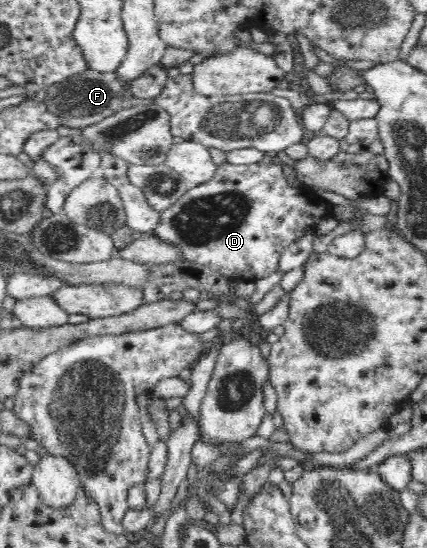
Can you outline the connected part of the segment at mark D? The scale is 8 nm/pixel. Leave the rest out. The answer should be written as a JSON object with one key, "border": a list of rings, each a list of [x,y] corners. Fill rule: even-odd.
{"border":[[[278,160],[242,165],[226,162],[217,165],[211,181],[191,188],[174,205],[164,209],[153,235],[178,246],[186,261],[207,265],[232,281],[255,282],[278,272],[284,249],[304,234],[314,234],[316,225],[332,214],[332,208],[332,204],[312,190],[290,186]]]}

